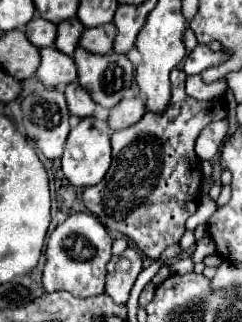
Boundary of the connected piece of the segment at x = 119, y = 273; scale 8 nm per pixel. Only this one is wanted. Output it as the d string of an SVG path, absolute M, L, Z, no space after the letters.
M126 247L124 253L114 255L108 261L106 275L106 295L110 295L116 303L126 303L130 289L142 271L142 257L136 249Z

